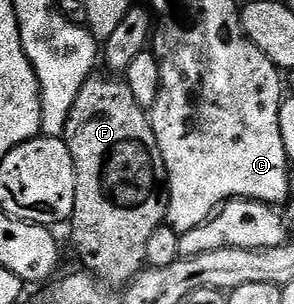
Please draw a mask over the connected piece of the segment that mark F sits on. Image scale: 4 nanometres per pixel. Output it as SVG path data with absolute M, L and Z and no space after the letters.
M93 73L85 80L84 87L72 102L64 126L62 138L70 149L76 170L76 196L70 228L72 243L84 262L83 270L101 284L127 285L145 270L146 241L150 239L150 233L154 233L154 229L165 222L166 207L162 202L162 183L158 178L158 159L154 154L149 116L145 108L134 99L134 94L123 78L103 74Z

